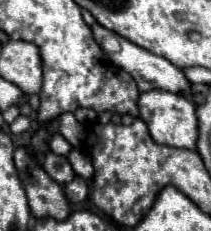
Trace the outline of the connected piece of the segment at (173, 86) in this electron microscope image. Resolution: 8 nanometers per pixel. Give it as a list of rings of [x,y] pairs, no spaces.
[[[97,22],[91,26],[91,30],[93,30],[93,36],[95,36],[95,40],[99,44],[101,44],[101,40],[105,36],[113,36],[119,42],[121,50],[119,52],[111,52],[109,60],[117,68],[129,72],[135,78],[135,82],[139,84],[141,92],[153,90],[153,88],[161,88],[161,90],[179,94],[179,92],[185,92],[191,86],[187,82],[187,78],[183,76],[183,72],[177,66],[173,66],[169,60],[151,54],[149,50],[129,42],[127,38],[103,28]]]

